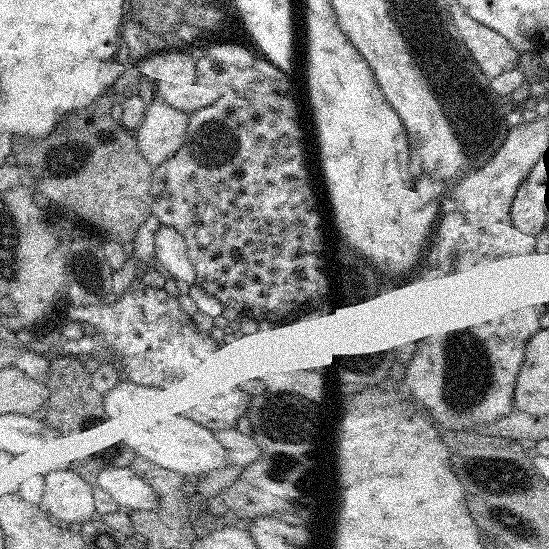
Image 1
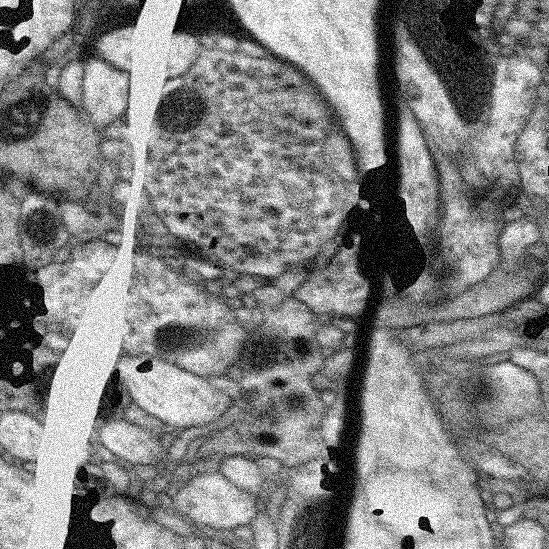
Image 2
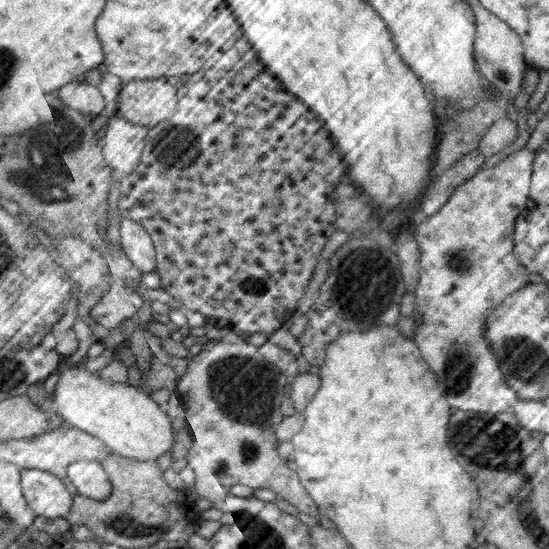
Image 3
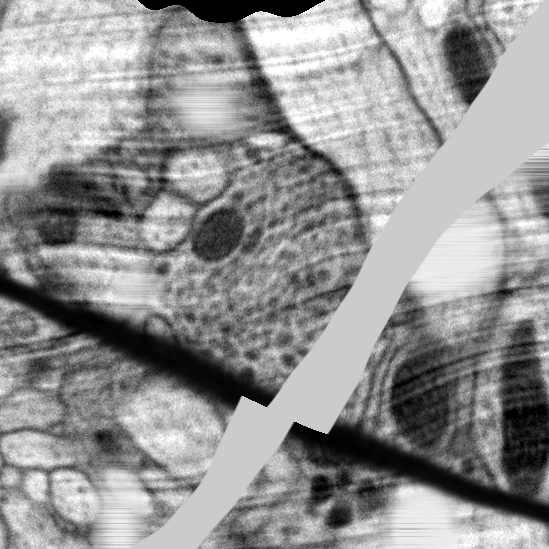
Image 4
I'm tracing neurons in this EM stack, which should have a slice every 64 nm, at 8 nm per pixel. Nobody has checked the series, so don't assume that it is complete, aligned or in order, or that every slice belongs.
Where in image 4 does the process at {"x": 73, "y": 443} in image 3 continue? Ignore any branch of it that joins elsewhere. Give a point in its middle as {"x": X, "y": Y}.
{"x": 26, "y": 449}

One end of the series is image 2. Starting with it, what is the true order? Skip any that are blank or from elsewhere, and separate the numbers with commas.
2, 1, 4, 3

